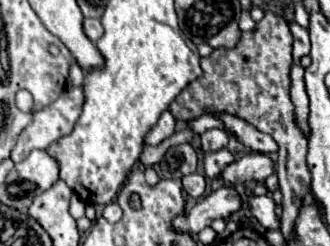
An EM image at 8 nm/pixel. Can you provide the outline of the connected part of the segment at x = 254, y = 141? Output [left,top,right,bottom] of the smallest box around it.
[216,114,278,154]

